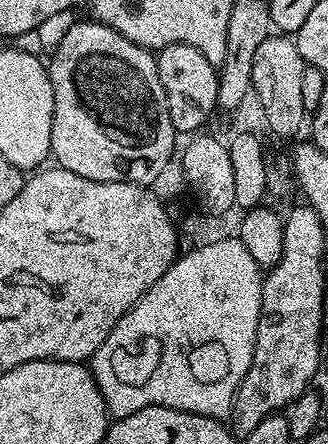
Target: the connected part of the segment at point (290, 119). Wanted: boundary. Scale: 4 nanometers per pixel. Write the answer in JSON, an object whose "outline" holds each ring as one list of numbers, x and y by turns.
{"outline":[[271,34,253,56,251,89,255,99,258,98,269,130,280,138,294,135,302,124,305,125,304,117,308,112,301,99,301,77,305,67,293,39,283,34]]}

